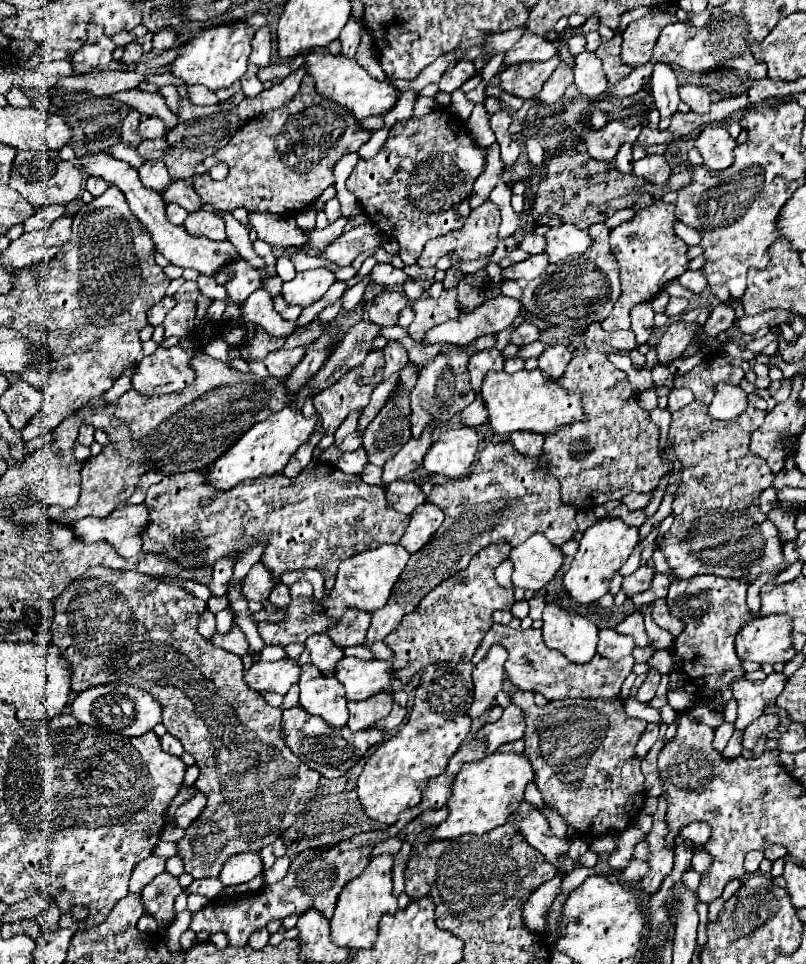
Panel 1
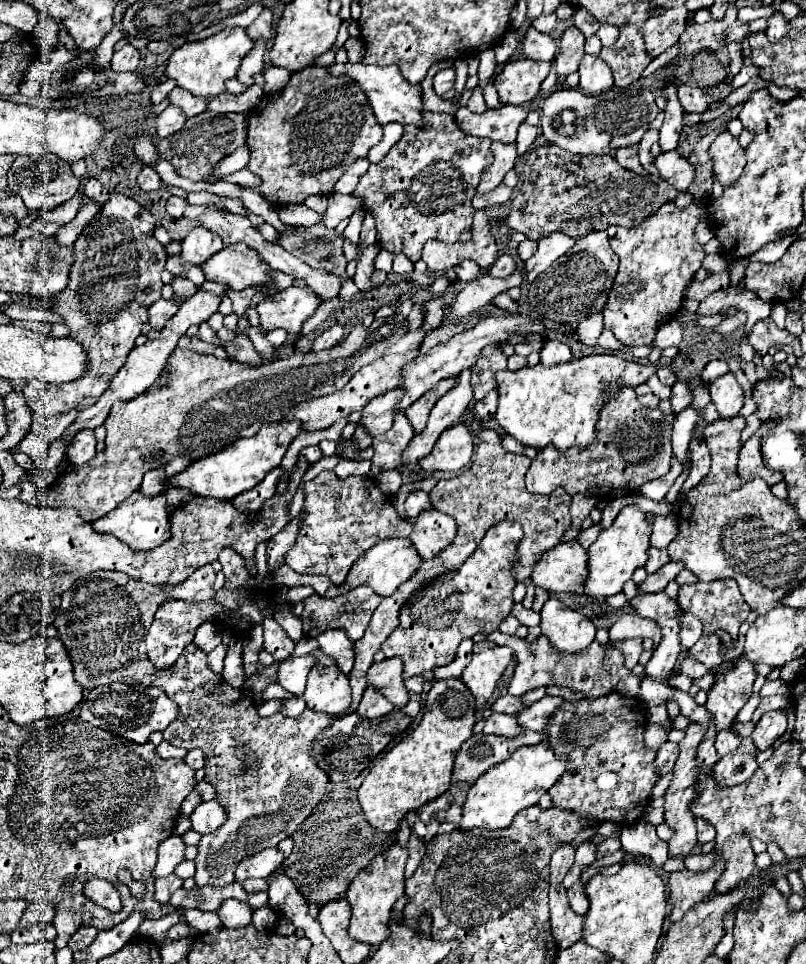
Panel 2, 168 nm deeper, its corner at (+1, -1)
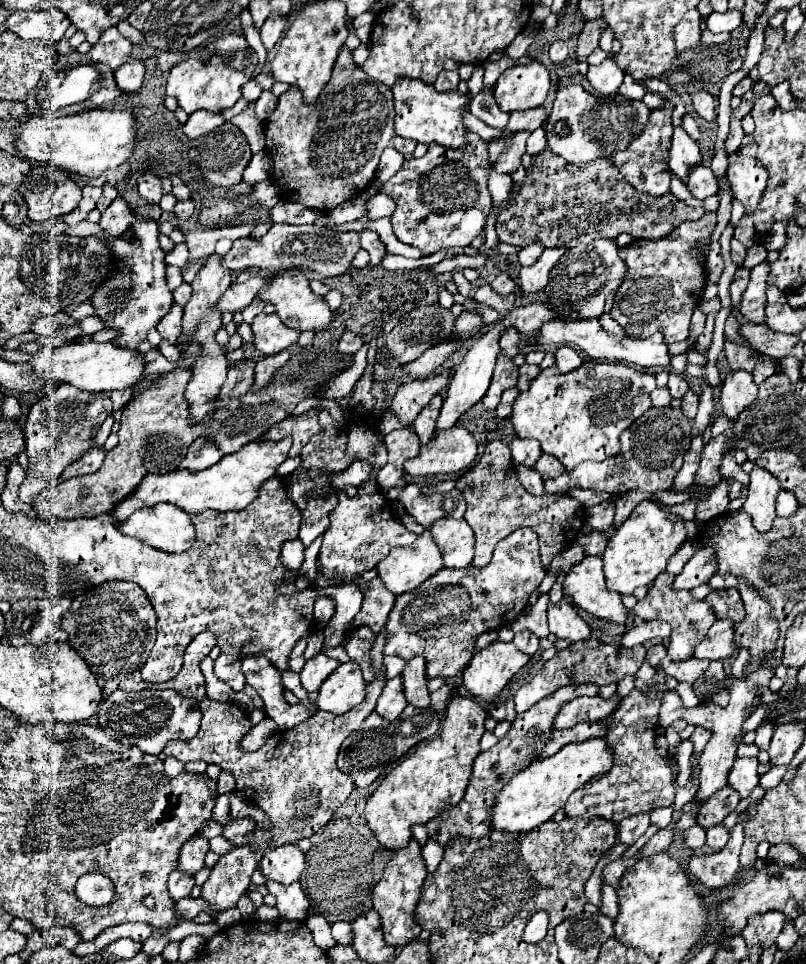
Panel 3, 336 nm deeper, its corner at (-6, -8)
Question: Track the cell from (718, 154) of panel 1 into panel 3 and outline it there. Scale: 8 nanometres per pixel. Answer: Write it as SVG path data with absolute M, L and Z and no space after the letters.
M736 152L734 160L728 166L728 180L734 198L744 204L746 214L754 212L768 180L768 172L760 160Z

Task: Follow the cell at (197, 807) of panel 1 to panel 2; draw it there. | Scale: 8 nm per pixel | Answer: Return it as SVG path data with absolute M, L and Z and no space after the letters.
M203 801L193 813L191 823L197 833L211 833L227 821L227 811L217 801Z

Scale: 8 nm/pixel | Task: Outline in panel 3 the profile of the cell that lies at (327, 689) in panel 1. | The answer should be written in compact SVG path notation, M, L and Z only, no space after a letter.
M356 662L340 664L320 686L316 706L332 714L344 714L364 700L366 682Z

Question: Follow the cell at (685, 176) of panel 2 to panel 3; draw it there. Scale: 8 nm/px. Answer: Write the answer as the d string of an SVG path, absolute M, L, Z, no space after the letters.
M702 164L690 168L686 186L688 186L688 190L692 192L692 196L698 198L698 200L704 200L704 198L714 196L714 194L718 192L716 178L712 176L710 168L708 168L708 166L702 166Z

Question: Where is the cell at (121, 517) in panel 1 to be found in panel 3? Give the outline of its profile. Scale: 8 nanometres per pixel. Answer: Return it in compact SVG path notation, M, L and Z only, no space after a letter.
M168 502L140 508L128 520L116 522L116 528L124 536L138 538L156 550L176 554L188 550L194 536L190 514Z

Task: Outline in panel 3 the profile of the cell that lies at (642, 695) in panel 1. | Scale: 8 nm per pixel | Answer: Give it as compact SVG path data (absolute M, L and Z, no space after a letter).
M660 574L652 588L648 590L646 598L640 600L636 606L634 606L634 614L645 621L661 620L668 622L672 626L672 642L668 644L668 656L672 662L684 662L688 658L692 658L692 652L694 652L694 646L704 640L708 628L716 622L716 618L712 616L712 608L710 604L706 604L704 600L696 600L690 596L688 590L684 592L672 592L670 584L672 584L674 576L670 574Z

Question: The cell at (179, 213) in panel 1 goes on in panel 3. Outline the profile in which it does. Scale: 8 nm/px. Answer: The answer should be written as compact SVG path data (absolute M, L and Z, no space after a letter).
M178 200L176 206L174 206L174 214L176 214L178 218L182 218L182 220L190 218L190 216L194 214L194 204L192 204L192 200Z

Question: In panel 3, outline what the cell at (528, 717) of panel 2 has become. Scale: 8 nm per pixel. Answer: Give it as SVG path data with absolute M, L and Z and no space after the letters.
M580 696L576 700L570 700L556 714L552 730L566 730L576 726L578 722L588 722L588 720L596 722L608 716L608 712L612 712L612 708L616 708L618 702L620 702L618 696L612 696L610 700L602 700L600 696L592 696L592 698Z

